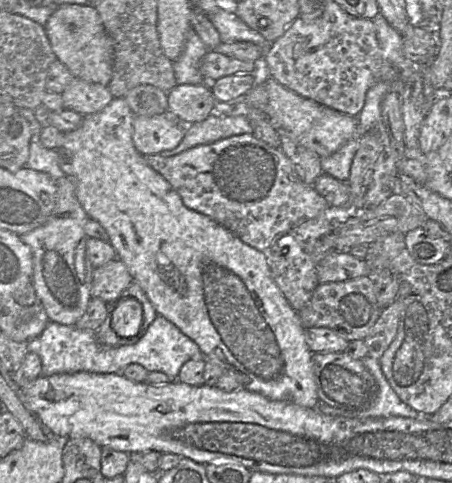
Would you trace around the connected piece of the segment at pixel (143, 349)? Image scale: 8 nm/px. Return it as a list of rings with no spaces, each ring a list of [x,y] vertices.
[[[157,315],[138,342],[118,347],[100,344],[95,331],[80,330],[75,326],[50,321],[40,336],[28,342],[28,351],[39,355],[42,362],[41,376],[44,377],[76,372],[121,373],[129,364],[136,363],[149,372],[163,372],[172,381],[176,381],[186,361],[204,357],[194,341],[160,315]]]

